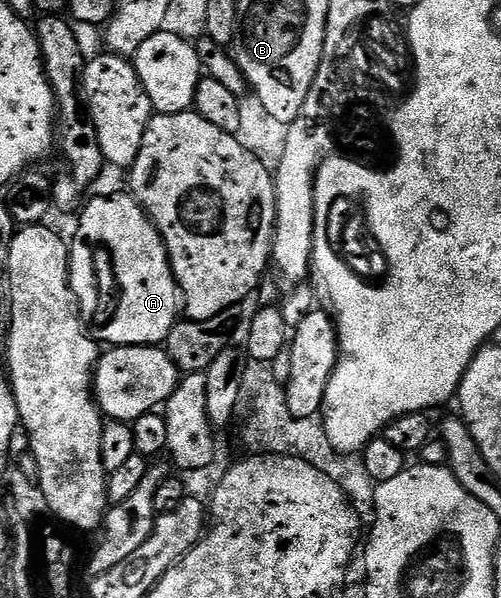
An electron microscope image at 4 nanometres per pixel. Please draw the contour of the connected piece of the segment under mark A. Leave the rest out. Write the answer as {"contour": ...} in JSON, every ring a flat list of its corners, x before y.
{"contour":[[125,194,102,195,94,200,91,198,81,208,82,216,78,219,76,230,87,238,110,243,110,251,114,251,114,263,118,263,118,279,122,279,122,291,126,291,126,295,122,295,122,311,118,311,118,319,114,319,114,323,102,331,102,335,106,335,106,345,162,345,174,324,179,322,180,292,162,234,133,194]]}

